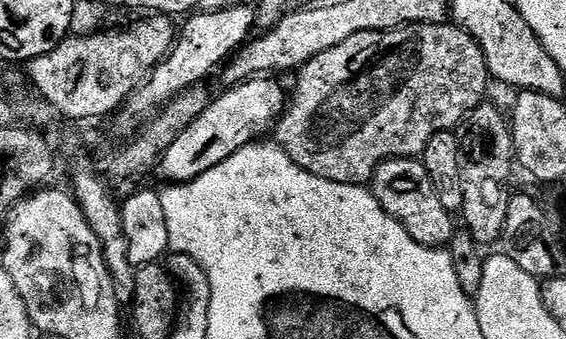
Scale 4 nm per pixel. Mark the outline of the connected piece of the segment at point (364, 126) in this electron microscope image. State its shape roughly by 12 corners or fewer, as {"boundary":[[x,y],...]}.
{"boundary":[[462,27],[358,31],[299,68],[274,142],[363,185],[489,84]]}

